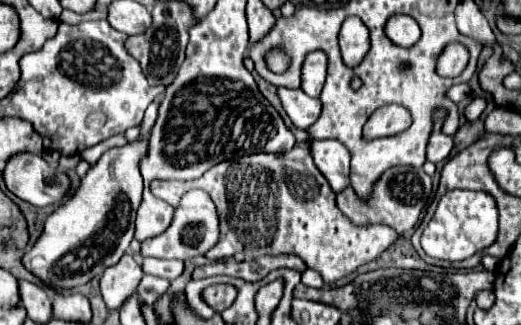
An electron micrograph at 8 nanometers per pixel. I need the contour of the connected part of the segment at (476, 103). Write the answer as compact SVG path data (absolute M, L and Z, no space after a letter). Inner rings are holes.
M485 96L475 98L475 100L465 108L465 116L467 116L467 120L477 120L477 118L481 116L481 112L487 108L487 104L489 104L489 98L485 98Z

